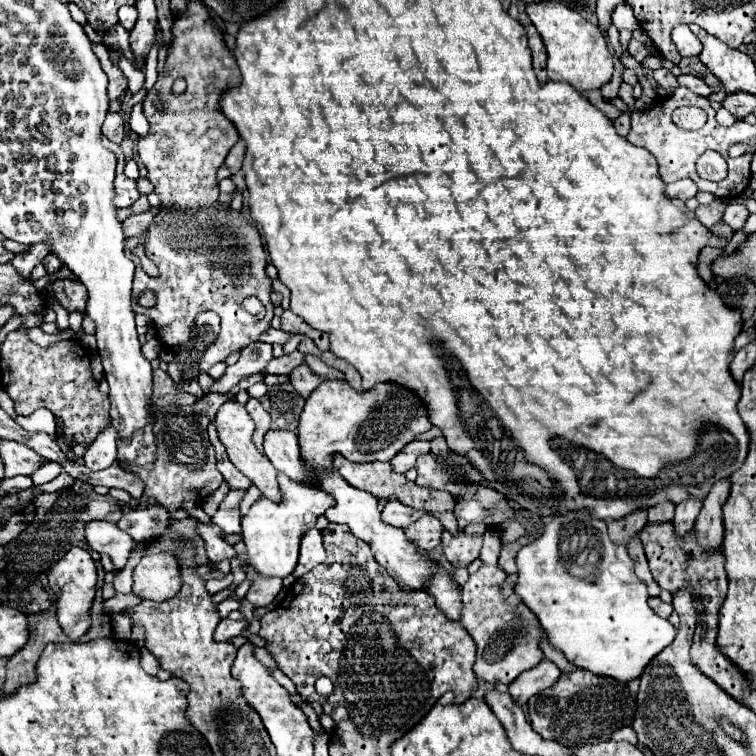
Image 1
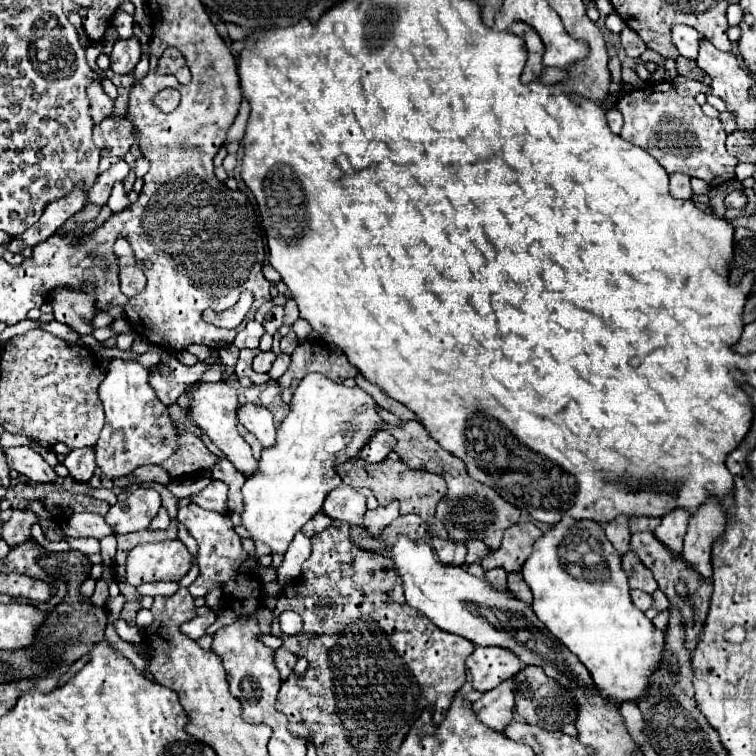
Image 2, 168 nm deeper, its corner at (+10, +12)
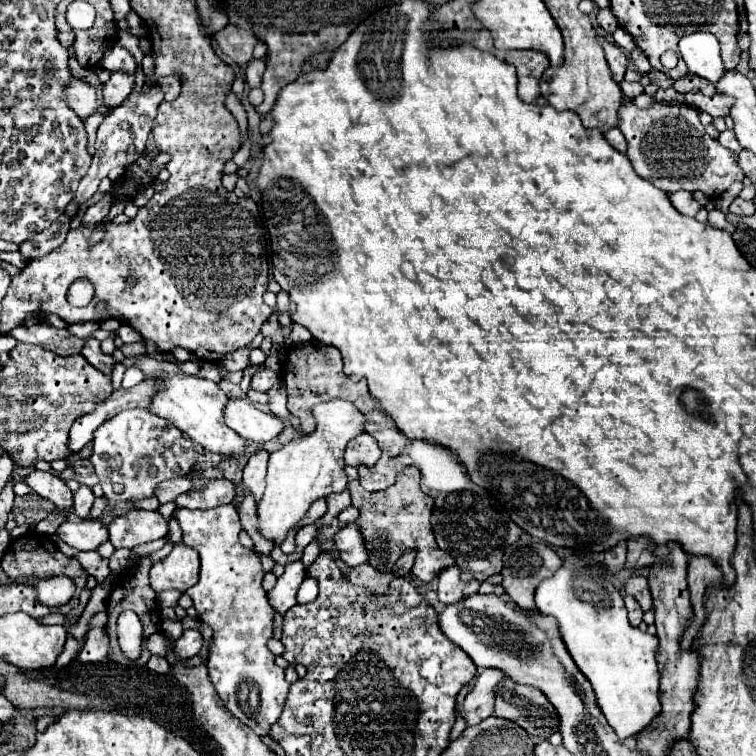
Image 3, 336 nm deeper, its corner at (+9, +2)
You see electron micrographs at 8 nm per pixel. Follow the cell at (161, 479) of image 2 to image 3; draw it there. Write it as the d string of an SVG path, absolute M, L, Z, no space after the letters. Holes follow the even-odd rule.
M174 478L174 480L166 480L166 482L160 482L154 490L156 498L160 500L160 504L166 504L166 502L172 502L176 496L184 494L190 490L190 480L188 478Z

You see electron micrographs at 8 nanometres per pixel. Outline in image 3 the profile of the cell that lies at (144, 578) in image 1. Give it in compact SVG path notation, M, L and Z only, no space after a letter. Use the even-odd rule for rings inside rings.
M178 542L174 550L158 560L150 570L150 588L156 592L178 590L186 592L190 586L198 582L200 558L198 552L188 548L184 542Z

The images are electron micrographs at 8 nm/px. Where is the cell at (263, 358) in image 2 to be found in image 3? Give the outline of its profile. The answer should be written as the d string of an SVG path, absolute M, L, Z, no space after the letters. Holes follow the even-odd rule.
M258 370L252 376L252 388L260 390L260 392L268 392L276 382L278 382L278 374L274 370Z

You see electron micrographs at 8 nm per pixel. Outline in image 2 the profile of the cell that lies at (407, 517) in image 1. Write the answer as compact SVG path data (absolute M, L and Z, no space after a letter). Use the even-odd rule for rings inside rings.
M393 502L389 506L379 506L375 510L367 510L361 522L363 532L369 538L375 538L381 530L385 530L395 518L399 516L399 502Z

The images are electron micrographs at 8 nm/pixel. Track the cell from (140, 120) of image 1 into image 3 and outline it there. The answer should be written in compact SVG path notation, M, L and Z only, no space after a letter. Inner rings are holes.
M120 30L120 34L118 34L118 44L122 44L126 50L130 50L130 52L132 52L132 56L134 56L134 60L136 60L136 64L138 64L138 66L142 64L144 52L140 50L140 38L138 38L138 36L134 36L134 34L130 34L130 32Z

